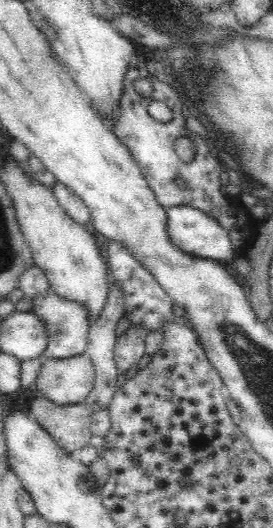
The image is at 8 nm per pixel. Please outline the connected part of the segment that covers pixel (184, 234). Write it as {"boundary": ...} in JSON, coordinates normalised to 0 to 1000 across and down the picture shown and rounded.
{"boundary":[[[652,388],[608,394],[608,409],[612,441],[626,460],[678,479],[802,496],[824,496],[828,491],[850,492],[864,483],[842,439],[747,398]]]}

